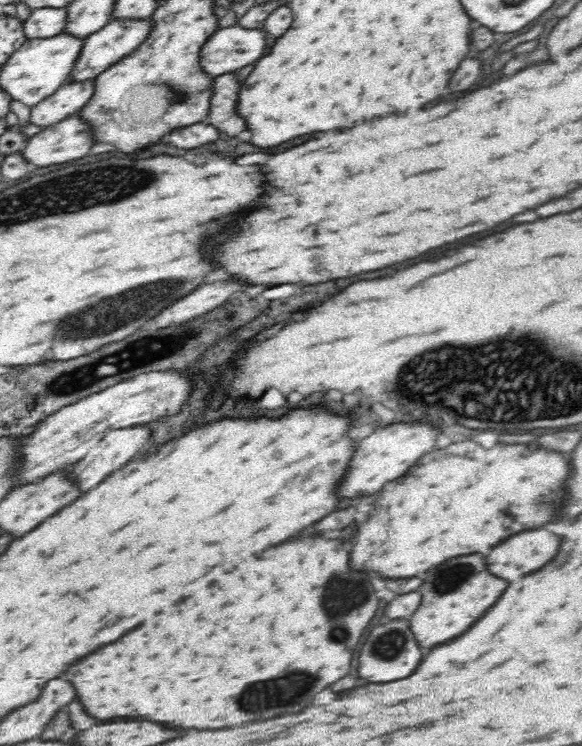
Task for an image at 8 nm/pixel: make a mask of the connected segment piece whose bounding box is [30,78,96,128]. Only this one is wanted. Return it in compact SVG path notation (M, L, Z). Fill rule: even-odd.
M95 78L70 80L52 96L48 96L36 107L31 108L30 122L46 128L68 116L78 115L90 102L95 90Z

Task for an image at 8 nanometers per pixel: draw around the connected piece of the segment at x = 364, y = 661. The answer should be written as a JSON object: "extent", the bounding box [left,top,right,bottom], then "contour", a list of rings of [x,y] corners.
{"extent":[358,618,424,682],"contour":[[[412,618],[386,620],[378,628],[370,630],[368,642],[362,646],[362,652],[358,656],[362,678],[368,678],[372,682],[394,682],[414,674],[414,670],[424,660],[424,654],[412,632],[411,620]]]}

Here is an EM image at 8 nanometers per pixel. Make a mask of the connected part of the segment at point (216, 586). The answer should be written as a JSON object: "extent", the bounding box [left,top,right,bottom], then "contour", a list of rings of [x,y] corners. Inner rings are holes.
{"extent":[64,536,380,728],"contour":[[[318,536],[282,542],[242,562],[234,578],[226,572],[222,576],[206,580],[206,588],[190,592],[180,604],[146,620],[114,644],[80,658],[64,672],[74,682],[92,716],[142,716],[166,720],[166,724],[182,724],[182,728],[226,728],[258,718],[268,720],[300,712],[316,692],[350,672],[356,646],[380,608],[370,572],[352,568],[350,552],[344,548],[342,538]],[[308,556],[314,570],[308,570]],[[222,576],[226,580],[218,582]],[[200,666],[204,666],[204,676],[194,674]]]}

